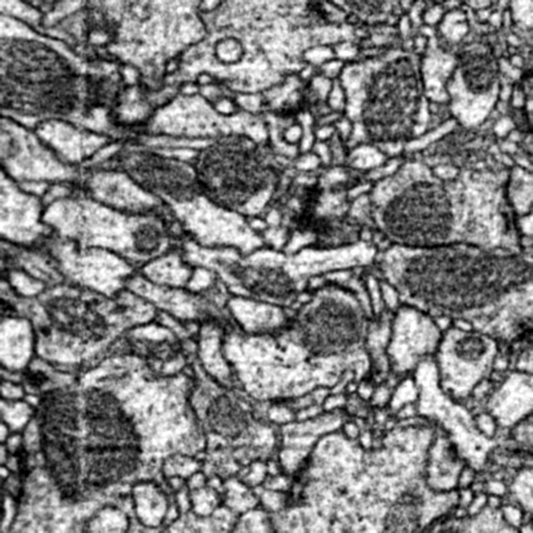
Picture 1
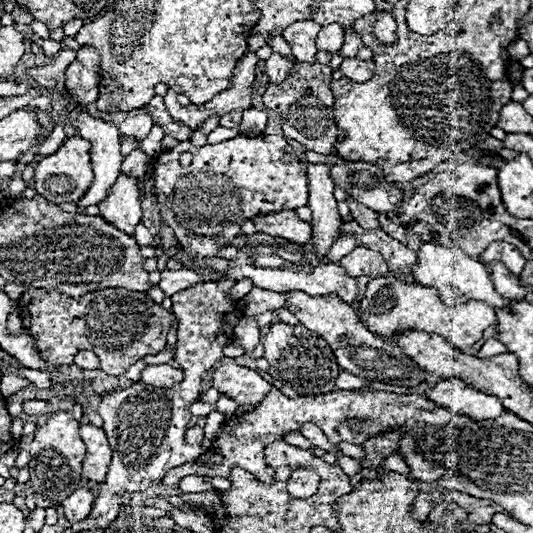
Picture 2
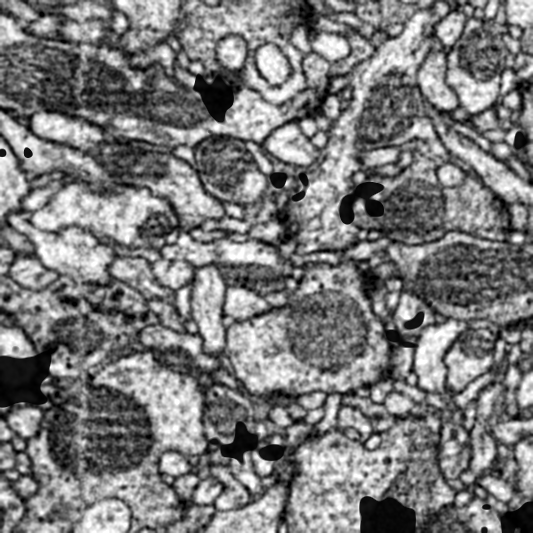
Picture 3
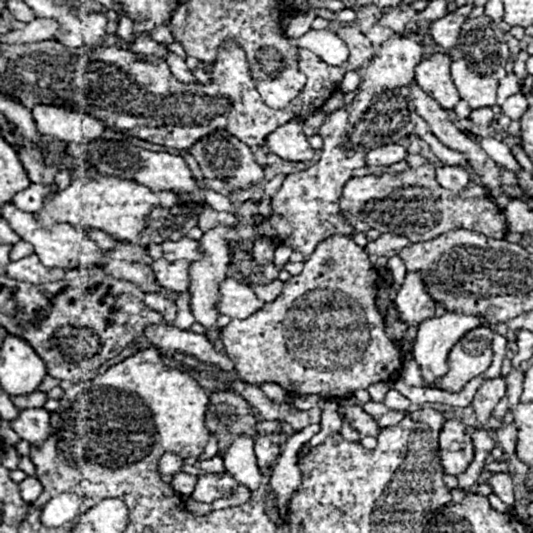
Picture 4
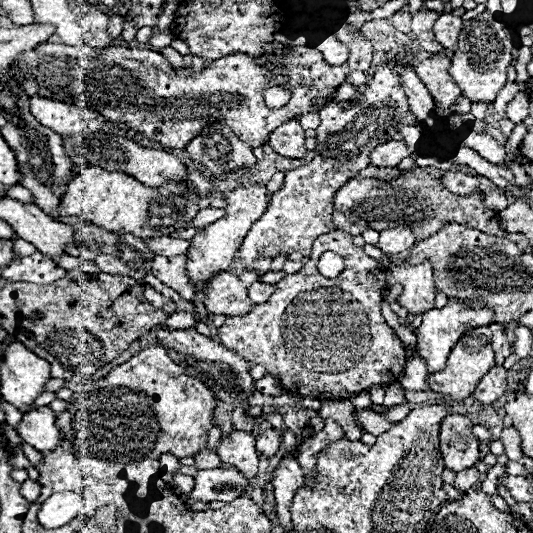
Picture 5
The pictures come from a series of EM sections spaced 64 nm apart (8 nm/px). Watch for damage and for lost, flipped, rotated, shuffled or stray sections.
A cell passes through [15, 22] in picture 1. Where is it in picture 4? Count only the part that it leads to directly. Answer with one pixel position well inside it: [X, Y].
[139, 98]

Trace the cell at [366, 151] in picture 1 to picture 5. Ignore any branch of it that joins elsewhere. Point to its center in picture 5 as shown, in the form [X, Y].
[390, 155]

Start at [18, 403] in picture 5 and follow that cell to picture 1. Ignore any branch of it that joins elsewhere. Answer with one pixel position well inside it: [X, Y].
[13, 340]

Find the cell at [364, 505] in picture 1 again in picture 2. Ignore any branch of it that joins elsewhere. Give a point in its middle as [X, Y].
[171, 25]

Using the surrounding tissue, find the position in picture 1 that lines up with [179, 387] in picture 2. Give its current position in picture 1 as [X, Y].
[353, 145]

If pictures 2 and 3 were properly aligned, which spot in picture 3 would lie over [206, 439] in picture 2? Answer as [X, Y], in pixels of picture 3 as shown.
[326, 94]

